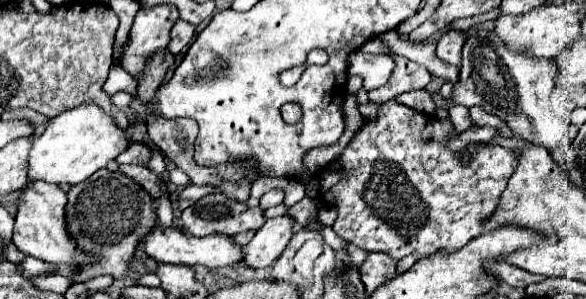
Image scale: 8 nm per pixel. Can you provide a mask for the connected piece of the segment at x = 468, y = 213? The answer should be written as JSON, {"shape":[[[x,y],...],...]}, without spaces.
{"shape":[[[396,100],[384,102],[380,116],[366,122],[340,158],[330,162],[324,174],[318,176],[322,200],[338,210],[332,230],[366,252],[386,252],[394,260],[408,254],[424,258],[436,250],[454,252],[470,238],[484,234],[484,222],[498,208],[500,194],[518,166],[518,154],[494,144],[468,144],[464,150],[452,152],[448,146],[452,136],[458,136],[458,132],[450,118],[440,120],[430,114],[426,116]]]}

